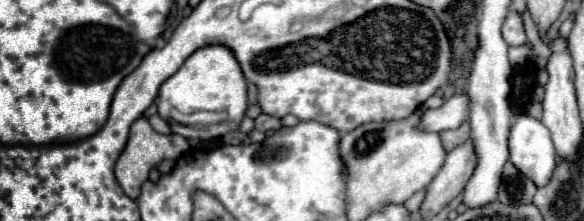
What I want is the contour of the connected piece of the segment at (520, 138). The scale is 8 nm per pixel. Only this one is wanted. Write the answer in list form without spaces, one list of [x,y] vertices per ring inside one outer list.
[[[520,114],[514,118],[510,136],[508,136],[508,148],[510,148],[510,162],[536,186],[546,186],[554,166],[556,166],[556,150],[552,146],[552,138],[548,134],[548,128],[528,116]]]

